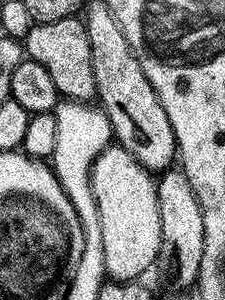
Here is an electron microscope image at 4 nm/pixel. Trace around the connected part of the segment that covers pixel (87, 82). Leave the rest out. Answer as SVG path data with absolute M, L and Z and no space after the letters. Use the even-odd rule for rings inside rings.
M70 17L34 24L25 40L25 55L26 58L37 61L37 65L45 65L49 77L53 77L53 85L57 85L64 100L91 101L96 98L89 37L82 18Z

